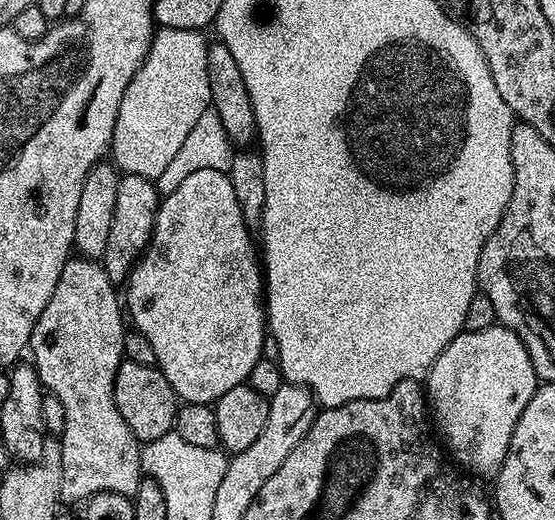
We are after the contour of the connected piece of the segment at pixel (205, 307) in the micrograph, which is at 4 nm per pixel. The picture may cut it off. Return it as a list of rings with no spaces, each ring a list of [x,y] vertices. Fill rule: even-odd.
[[[195,170],[195,174],[187,174],[187,178],[180,186],[176,188],[171,194],[167,194],[157,205],[157,217],[153,219],[153,237],[149,240],[149,247],[141,253],[141,259],[134,264],[133,268],[129,271],[129,278],[127,287],[123,292],[123,304],[127,309],[128,319],[131,321],[132,327],[143,334],[147,341],[151,342],[151,347],[155,350],[155,358],[157,359],[156,367],[161,369],[163,375],[167,378],[167,382],[171,382],[171,386],[175,390],[178,401],[186,404],[208,404],[210,406],[216,405],[219,398],[223,398],[223,394],[227,394],[227,390],[232,390],[234,386],[246,383],[251,374],[251,369],[255,367],[255,362],[259,362],[263,358],[261,352],[265,348],[265,340],[267,341],[267,313],[263,307],[263,264],[259,259],[259,250],[255,245],[255,240],[249,237],[251,226],[246,223],[243,218],[243,210],[239,206],[239,198],[235,198],[235,186],[231,186],[229,181],[228,171],[220,172],[219,170]]]

